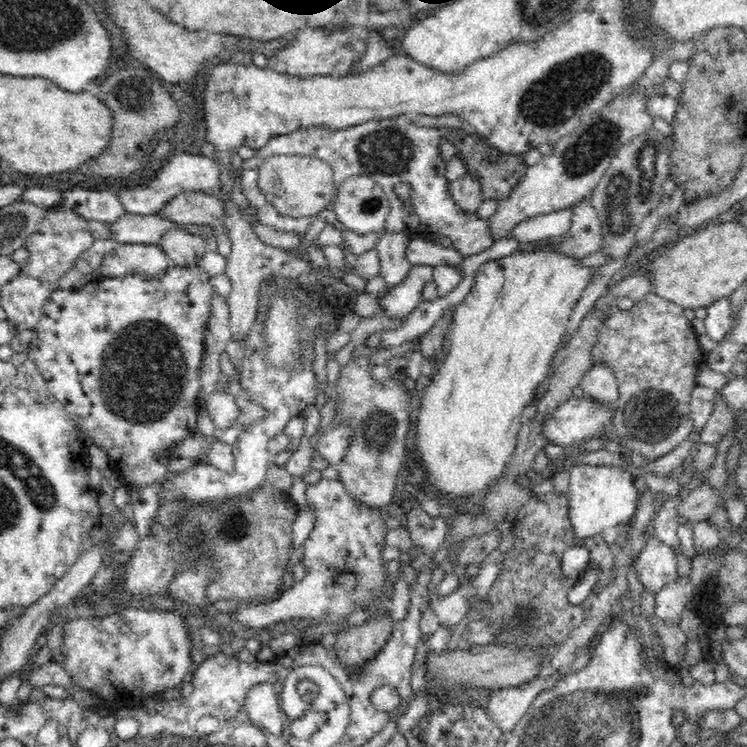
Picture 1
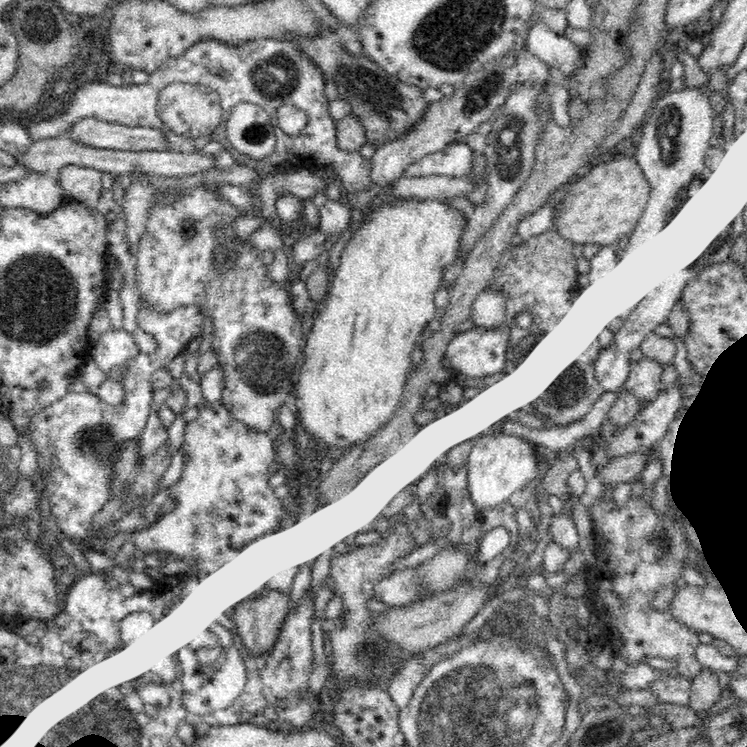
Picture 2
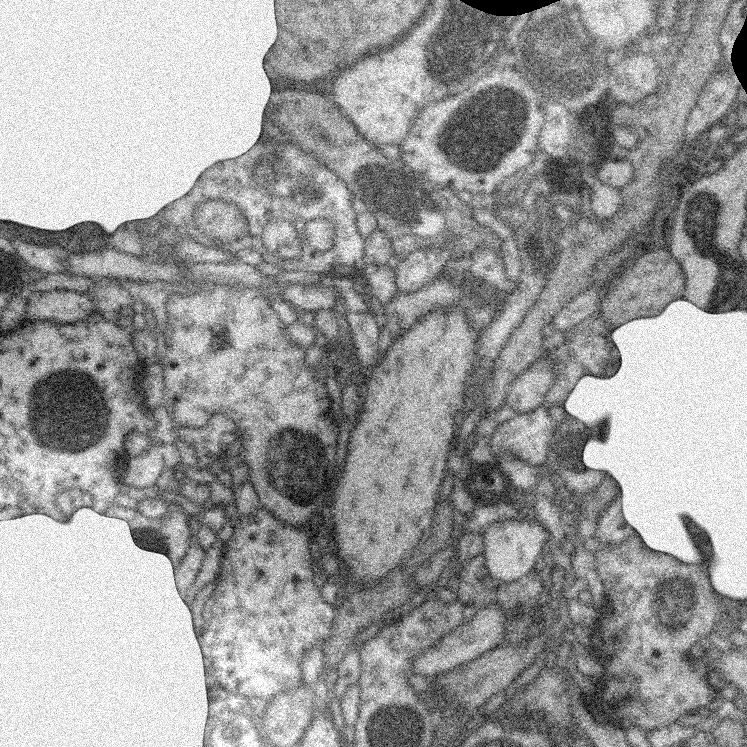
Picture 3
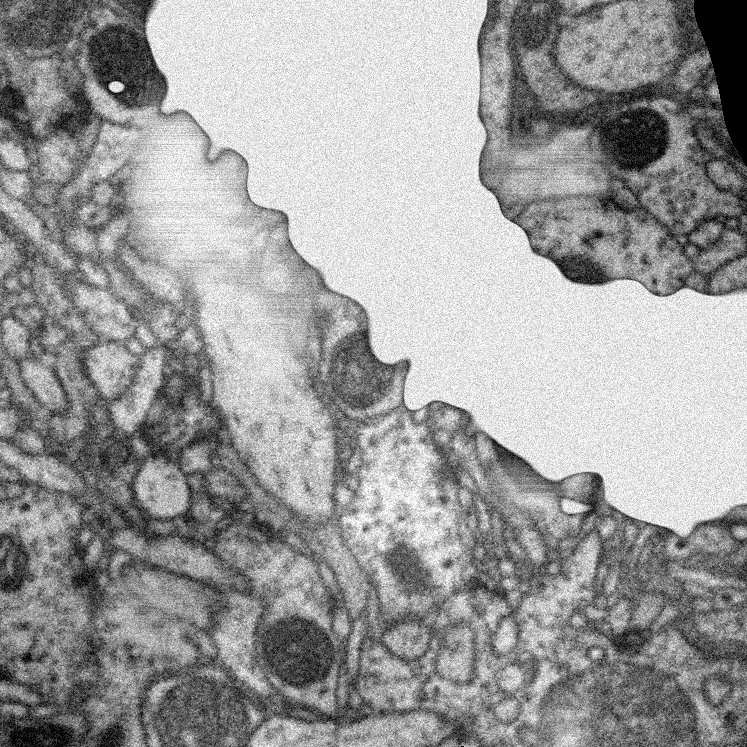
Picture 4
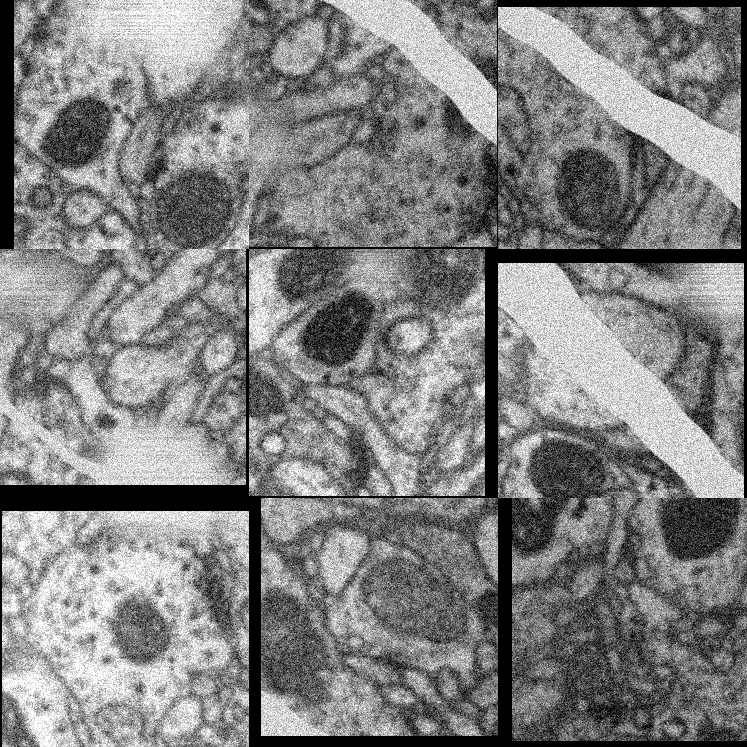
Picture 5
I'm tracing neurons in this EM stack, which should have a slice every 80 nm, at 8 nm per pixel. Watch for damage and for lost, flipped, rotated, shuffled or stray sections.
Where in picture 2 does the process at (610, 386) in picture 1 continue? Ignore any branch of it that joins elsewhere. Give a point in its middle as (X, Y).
(489, 311)

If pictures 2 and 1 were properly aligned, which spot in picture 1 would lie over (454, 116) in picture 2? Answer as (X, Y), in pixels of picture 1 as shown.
(559, 178)

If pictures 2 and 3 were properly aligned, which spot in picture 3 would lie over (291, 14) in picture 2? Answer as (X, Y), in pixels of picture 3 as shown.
(321, 127)

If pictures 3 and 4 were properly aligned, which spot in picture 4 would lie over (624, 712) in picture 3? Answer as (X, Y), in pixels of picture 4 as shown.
(65, 662)

